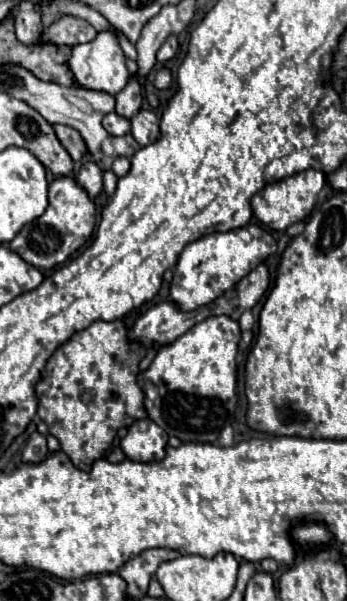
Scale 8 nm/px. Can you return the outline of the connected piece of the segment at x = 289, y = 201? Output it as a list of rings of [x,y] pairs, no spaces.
[[[307,168],[307,170],[301,170],[289,178],[283,178],[283,180],[277,180],[277,182],[271,182],[267,184],[263,190],[259,190],[253,200],[251,200],[251,206],[253,206],[253,214],[265,224],[269,226],[271,230],[287,230],[287,226],[291,226],[293,222],[297,220],[303,220],[311,214],[311,210],[315,208],[317,200],[319,200],[319,194],[325,186],[325,176],[323,172],[319,170],[313,170],[313,168]]]

